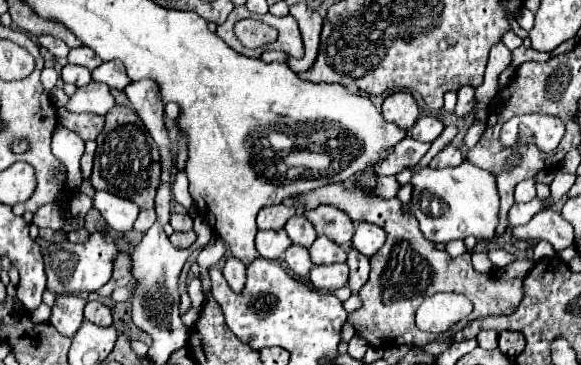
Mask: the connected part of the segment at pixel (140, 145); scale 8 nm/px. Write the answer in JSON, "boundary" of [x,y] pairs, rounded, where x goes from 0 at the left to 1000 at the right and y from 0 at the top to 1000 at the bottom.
{"boundary":[[[196,290],[196,301],[182,312],[179,356],[169,367],[165,389],[169,411],[155,482],[158,510],[165,521],[182,521],[189,532],[227,548],[244,575],[265,570],[265,537],[272,526],[272,493],[279,471],[272,395],[265,395],[265,378],[258,362],[251,362],[244,329],[238,329],[238,312],[224,290]]]}

